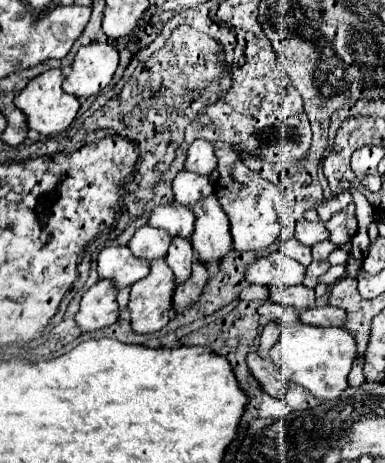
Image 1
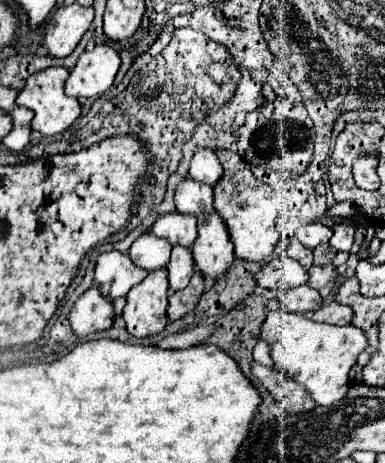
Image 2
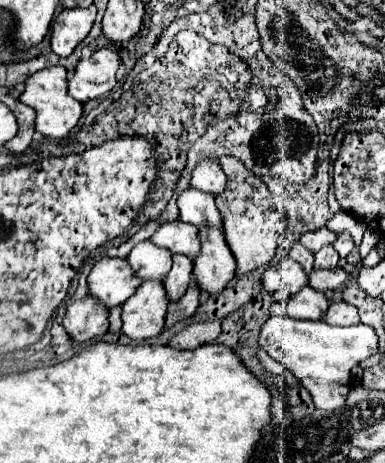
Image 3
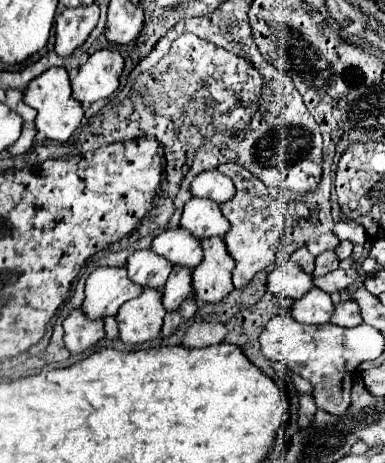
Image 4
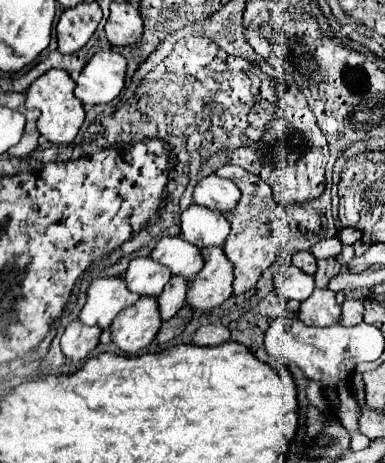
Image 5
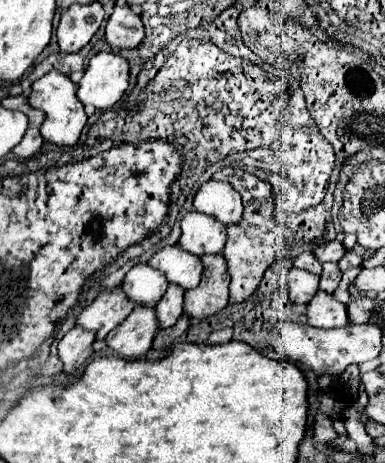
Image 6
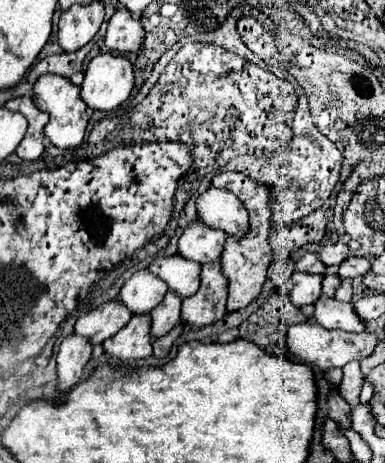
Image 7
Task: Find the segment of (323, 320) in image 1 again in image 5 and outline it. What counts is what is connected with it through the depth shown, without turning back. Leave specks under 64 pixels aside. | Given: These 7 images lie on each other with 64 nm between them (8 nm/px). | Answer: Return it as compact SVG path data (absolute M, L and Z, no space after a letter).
M346 300L342 304L340 324L344 324L344 326L356 326L356 324L362 322L362 314L364 314L362 300Z

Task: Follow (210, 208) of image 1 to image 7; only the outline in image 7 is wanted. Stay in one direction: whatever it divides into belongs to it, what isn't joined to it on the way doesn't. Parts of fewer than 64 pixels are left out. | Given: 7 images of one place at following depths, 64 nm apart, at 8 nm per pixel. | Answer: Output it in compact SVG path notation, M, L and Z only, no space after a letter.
M220 260L204 264L200 278L198 292L182 302L182 324L190 328L210 326L226 314L228 280L220 272Z

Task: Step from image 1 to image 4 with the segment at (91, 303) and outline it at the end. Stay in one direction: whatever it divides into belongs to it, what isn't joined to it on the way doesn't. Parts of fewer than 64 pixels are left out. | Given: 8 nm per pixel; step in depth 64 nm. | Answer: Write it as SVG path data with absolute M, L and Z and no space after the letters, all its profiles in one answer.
M76 308L64 320L64 342L72 354L78 354L104 338L104 320L88 320L82 308Z

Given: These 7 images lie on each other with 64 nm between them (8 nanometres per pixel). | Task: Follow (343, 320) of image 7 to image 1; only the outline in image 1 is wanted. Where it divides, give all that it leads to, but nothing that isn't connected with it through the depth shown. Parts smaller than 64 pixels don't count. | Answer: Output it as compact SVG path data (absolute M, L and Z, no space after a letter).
M300 284L300 286L282 288L280 292L276 292L276 286L272 286L268 300L284 306L294 306L296 310L304 310L308 306L314 306L314 290Z

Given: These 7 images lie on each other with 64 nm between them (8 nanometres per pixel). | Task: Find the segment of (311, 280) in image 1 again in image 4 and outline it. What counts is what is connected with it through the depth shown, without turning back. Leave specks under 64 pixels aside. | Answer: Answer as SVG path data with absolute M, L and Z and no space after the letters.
M338 268L338 270L332 270L332 272L324 274L324 276L320 276L320 278L314 276L312 282L314 282L316 288L320 288L320 290L332 294L332 292L340 292L340 290L352 286L352 284L356 282L356 278L358 278L358 272Z

